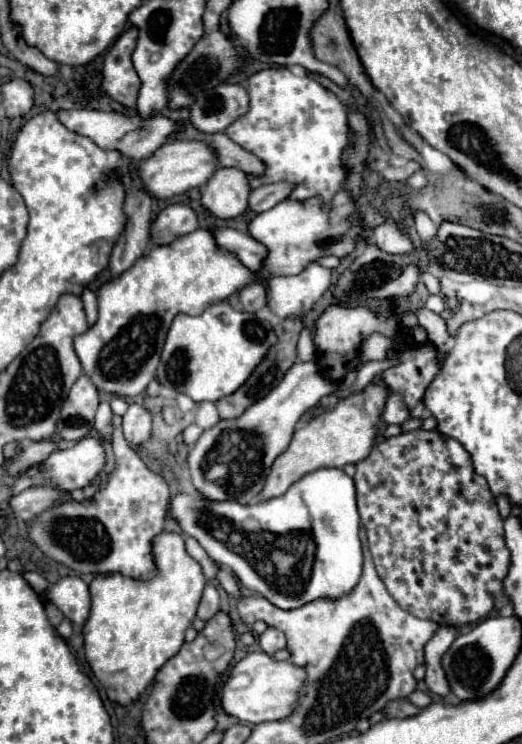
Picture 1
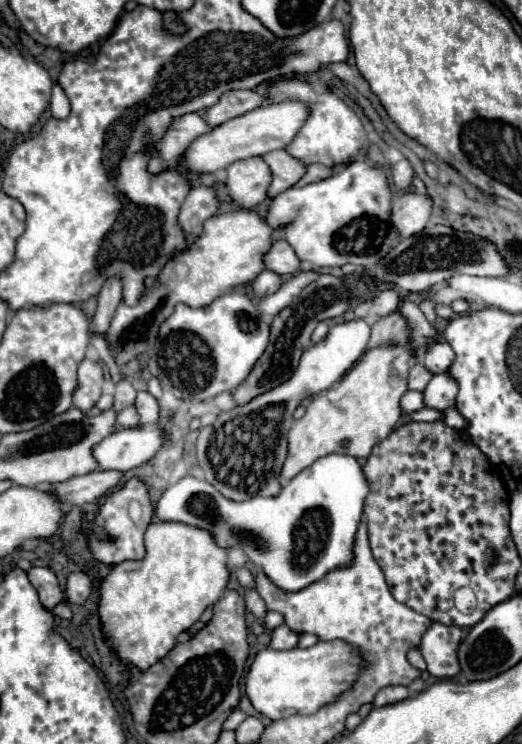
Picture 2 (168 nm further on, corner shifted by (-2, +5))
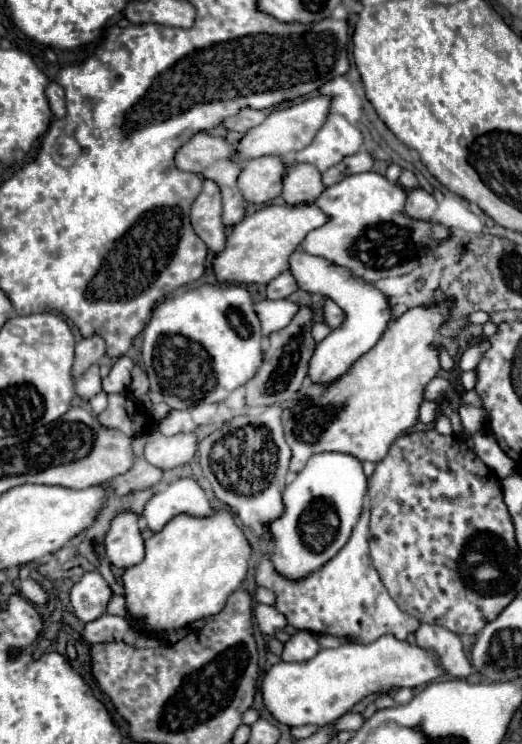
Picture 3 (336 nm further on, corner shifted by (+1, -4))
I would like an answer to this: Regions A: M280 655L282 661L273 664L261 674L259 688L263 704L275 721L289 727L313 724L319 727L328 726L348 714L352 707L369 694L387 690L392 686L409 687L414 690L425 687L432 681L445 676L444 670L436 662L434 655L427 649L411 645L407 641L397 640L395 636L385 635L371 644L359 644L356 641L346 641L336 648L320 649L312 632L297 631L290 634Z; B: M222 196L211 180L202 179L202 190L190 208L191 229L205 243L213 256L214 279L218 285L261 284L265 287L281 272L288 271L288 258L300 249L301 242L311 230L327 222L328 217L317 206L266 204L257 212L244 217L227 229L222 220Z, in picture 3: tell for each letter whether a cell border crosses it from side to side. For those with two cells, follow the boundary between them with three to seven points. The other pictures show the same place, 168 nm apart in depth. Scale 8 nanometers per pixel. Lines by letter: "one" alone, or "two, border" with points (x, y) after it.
A: two, border (319, 648), (314, 655), (303, 661), (282, 661)
B: two, border (228, 229), (225, 233), (223, 248), (214, 255)

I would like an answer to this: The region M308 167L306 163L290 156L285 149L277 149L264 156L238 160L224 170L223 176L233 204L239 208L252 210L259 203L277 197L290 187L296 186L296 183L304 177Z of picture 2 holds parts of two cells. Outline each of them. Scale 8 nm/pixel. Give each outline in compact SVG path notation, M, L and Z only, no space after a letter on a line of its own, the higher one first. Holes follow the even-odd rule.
M285 149L270 151L263 156L263 159L272 172L272 182L267 191L268 200L284 193L290 187L296 186L309 167L296 157L290 156Z
M263 156L238 160L224 170L223 176L236 207L252 210L268 200L267 191L272 182L272 172Z

